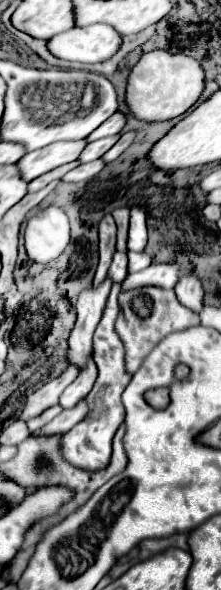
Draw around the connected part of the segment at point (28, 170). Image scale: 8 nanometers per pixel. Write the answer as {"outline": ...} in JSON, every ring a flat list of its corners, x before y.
{"outline":[[82,139,82,141,58,141,54,145,46,145,38,151,30,151,18,161,22,177,26,181,32,181,32,179,36,179,36,177,60,167,60,165,72,163,82,155,86,145,88,145,86,139]]}

